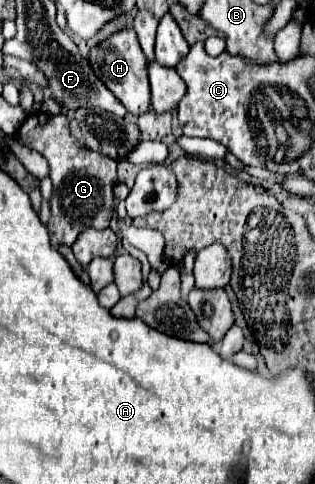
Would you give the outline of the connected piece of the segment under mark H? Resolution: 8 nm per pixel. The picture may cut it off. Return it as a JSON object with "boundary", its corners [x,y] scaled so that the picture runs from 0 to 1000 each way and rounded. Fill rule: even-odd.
{"boundary":[[[394,56],[343,81],[317,85],[279,110],[279,130],[298,143],[305,159],[362,192],[362,200],[400,221],[419,238],[451,238],[476,225],[476,171],[463,151],[463,118],[444,105],[432,64],[419,56]]]}

